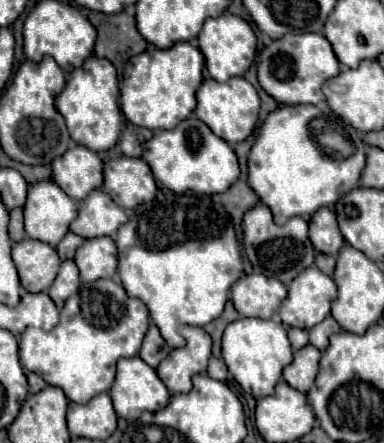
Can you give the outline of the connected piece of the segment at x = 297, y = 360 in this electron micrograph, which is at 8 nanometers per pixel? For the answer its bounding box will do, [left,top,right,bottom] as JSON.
[284,345,322,393]

